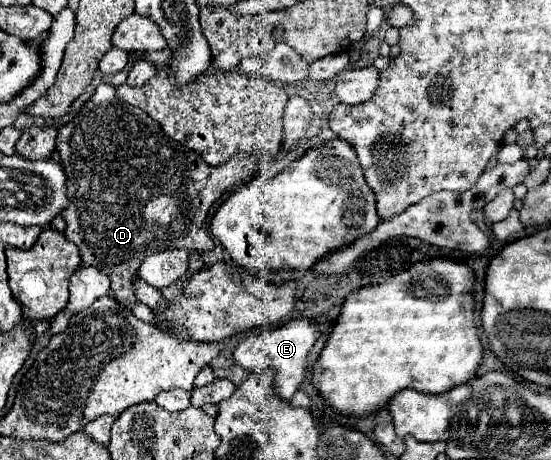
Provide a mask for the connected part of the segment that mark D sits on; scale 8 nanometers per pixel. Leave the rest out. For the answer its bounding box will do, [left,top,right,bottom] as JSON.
[57,84,275,308]

